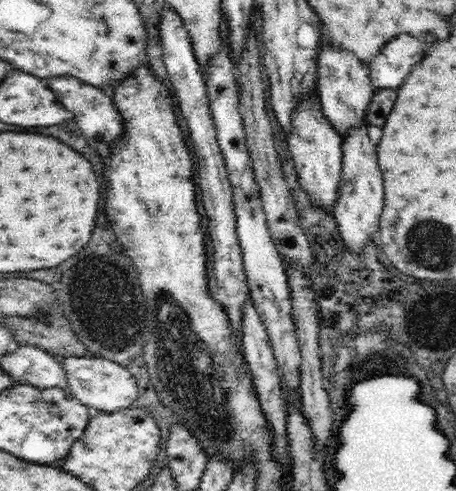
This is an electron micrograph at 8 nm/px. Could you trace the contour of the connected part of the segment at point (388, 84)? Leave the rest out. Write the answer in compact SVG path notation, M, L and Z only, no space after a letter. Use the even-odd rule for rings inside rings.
M396 36L382 48L382 52L370 62L370 78L376 89L398 88L412 72L412 66L420 62L424 50L414 36Z

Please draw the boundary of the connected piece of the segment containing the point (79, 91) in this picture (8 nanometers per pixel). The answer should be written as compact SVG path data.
M60 76L60 78L52 78L50 80L50 88L52 92L58 96L58 100L74 112L76 122L80 126L80 130L84 132L84 136L94 144L94 142L102 142L102 144L110 144L115 142L124 132L124 123L122 123L122 115L118 112L114 101L109 94L109 90L98 88L92 84L86 84L74 77Z

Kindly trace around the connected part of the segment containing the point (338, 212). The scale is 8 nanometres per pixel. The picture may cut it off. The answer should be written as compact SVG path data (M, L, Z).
M368 122L366 125L351 128L343 138L341 179L337 191L337 199L333 208L333 217L348 251L360 252L371 242L371 236L379 230L380 215L384 206L384 184L382 172L378 168L376 144L368 137Z

